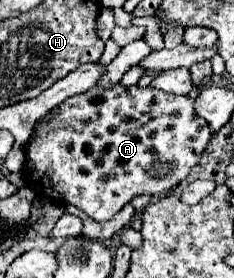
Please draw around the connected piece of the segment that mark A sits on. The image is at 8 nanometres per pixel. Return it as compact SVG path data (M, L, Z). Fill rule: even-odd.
M116 83L110 89L94 87L68 97L50 111L50 119L36 125L36 131L26 143L24 181L32 189L38 189L38 197L60 205L72 203L90 219L104 223L138 195L164 197L178 187L190 175L192 167L200 163L212 135L206 119L196 113L196 99L190 95L168 95L152 85L124 87Z

